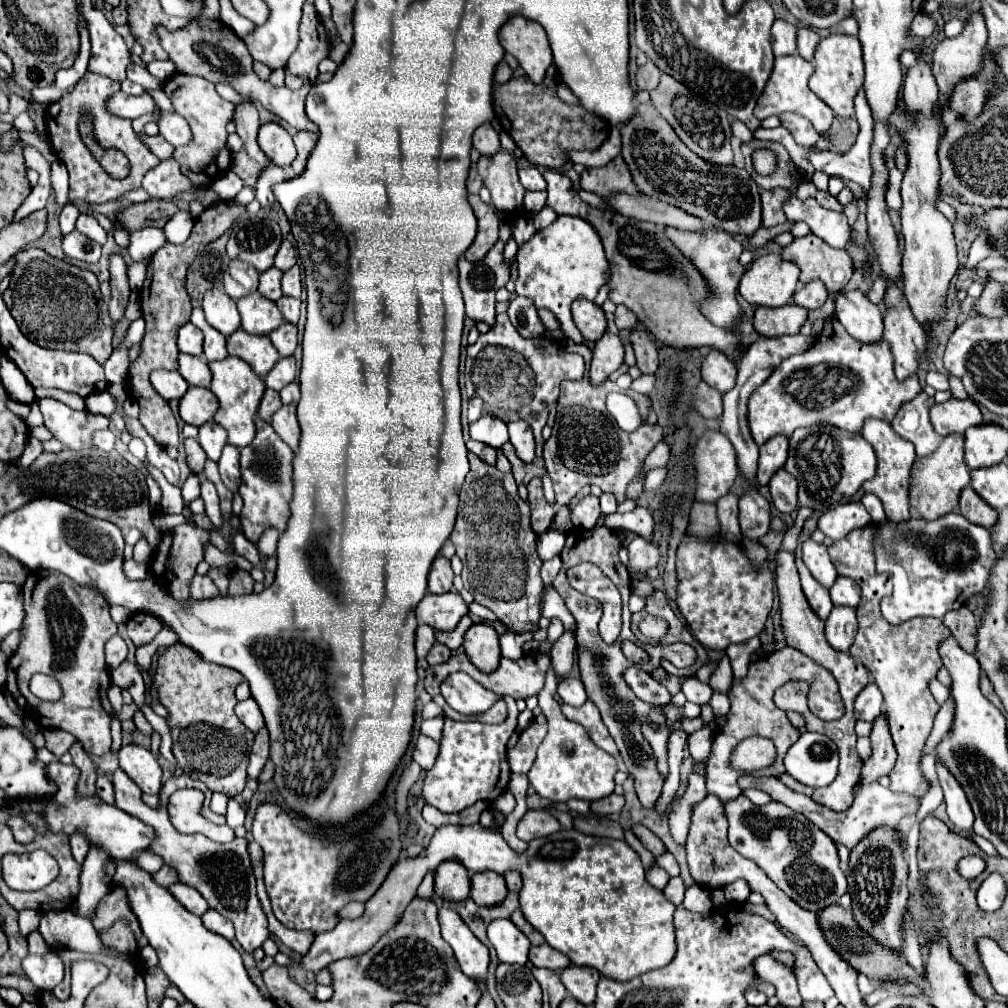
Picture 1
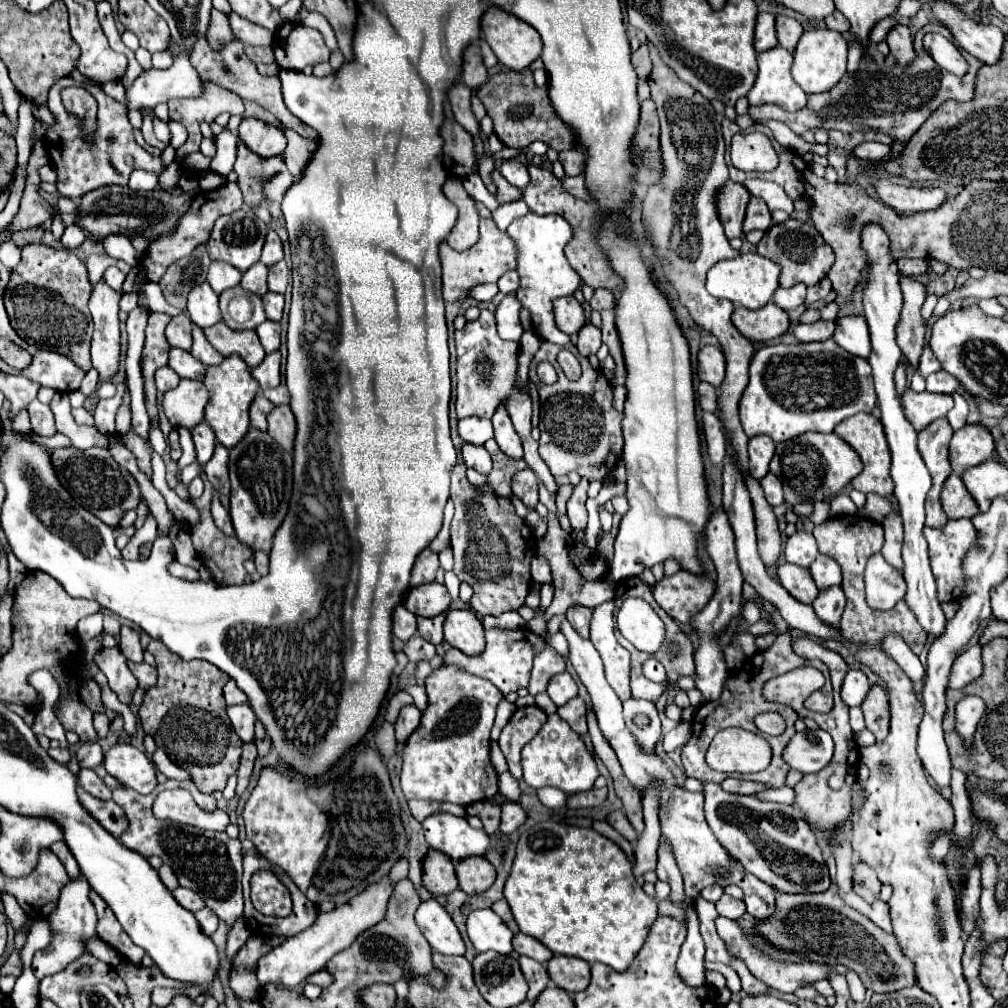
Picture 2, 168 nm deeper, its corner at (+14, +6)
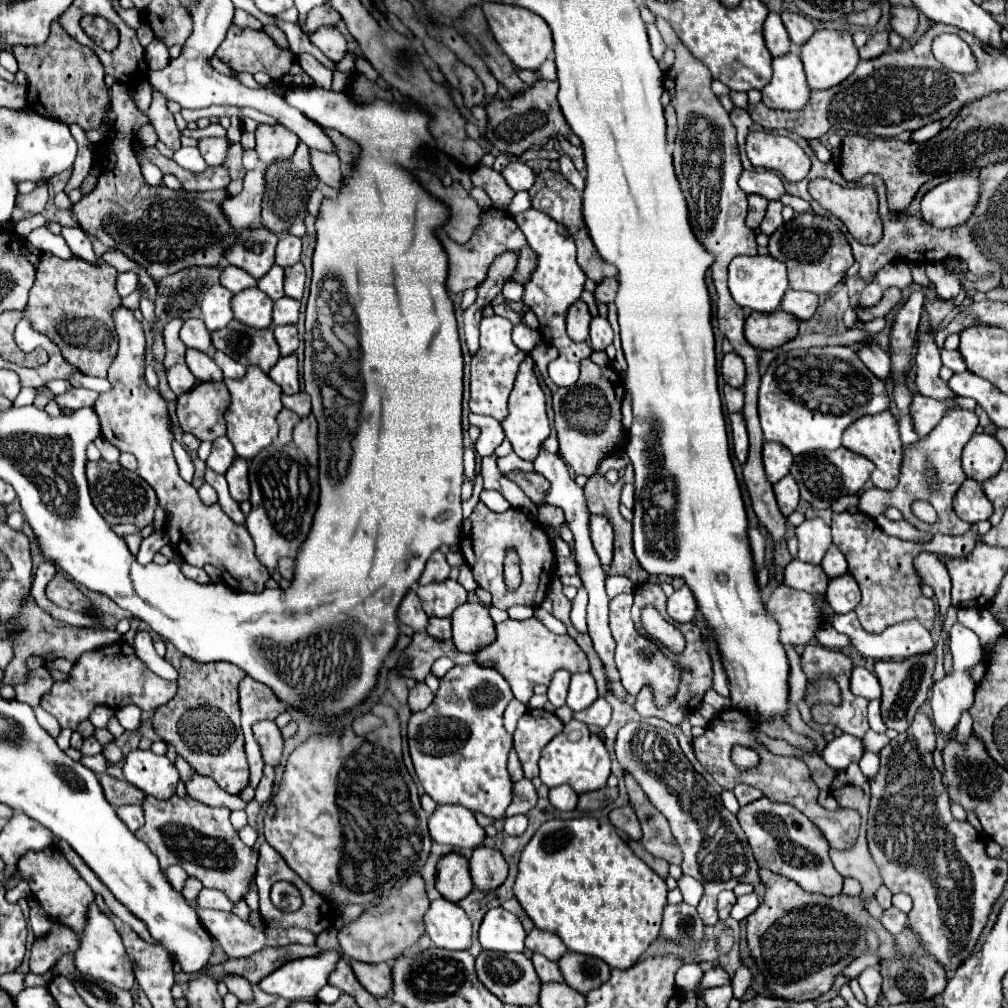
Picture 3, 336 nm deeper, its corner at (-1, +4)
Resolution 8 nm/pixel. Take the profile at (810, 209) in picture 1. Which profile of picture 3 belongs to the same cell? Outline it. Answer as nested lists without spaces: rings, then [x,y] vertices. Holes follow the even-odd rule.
[[[742,171],[738,185],[744,193],[748,193],[748,195],[756,193],[770,201],[784,195],[784,185],[782,185],[780,177],[772,171]]]

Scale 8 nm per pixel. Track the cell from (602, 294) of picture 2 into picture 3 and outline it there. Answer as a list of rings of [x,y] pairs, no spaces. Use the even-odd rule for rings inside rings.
[[[606,277],[604,281],[600,281],[600,283],[596,285],[594,297],[596,297],[598,301],[602,301],[602,303],[612,303],[614,297],[616,297],[616,289],[618,289],[616,279],[614,279],[614,277]]]

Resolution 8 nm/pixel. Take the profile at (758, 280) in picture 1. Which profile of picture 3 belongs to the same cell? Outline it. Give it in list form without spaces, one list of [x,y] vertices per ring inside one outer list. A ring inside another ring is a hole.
[[[738,255],[730,263],[730,277],[728,277],[728,289],[734,297],[734,301],[746,309],[746,311],[762,311],[772,313],[780,307],[780,301],[784,293],[788,291],[788,275],[786,265],[782,261],[776,261],[770,255]]]

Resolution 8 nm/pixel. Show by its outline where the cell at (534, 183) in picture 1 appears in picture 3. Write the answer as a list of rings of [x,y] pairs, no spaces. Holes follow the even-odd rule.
[[[510,161],[502,169],[502,177],[514,191],[528,191],[532,187],[532,181],[534,181],[532,169],[520,161]]]

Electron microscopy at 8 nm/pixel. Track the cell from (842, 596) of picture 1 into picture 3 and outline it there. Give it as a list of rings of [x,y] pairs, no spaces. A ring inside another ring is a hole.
[[[834,543],[828,547],[828,551],[826,551],[820,565],[822,565],[822,569],[826,571],[828,577],[838,577],[838,575],[846,573],[846,559],[844,559],[842,551]]]

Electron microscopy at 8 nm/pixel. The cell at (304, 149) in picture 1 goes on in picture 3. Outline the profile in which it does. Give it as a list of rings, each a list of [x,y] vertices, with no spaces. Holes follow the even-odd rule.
[[[312,151],[312,167],[314,167],[314,173],[320,177],[322,183],[326,183],[334,189],[342,187],[344,171],[342,171],[342,163],[340,163],[338,155]]]

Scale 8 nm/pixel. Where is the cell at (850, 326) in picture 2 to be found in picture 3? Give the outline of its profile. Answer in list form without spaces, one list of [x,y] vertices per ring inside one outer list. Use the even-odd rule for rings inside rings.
[[[868,345],[864,349],[858,351],[862,363],[878,377],[878,379],[888,379],[890,375],[890,357],[886,355],[886,351],[878,349],[876,345]]]

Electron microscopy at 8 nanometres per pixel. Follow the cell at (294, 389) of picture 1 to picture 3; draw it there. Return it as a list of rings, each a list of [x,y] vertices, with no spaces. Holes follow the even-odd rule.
[[[300,391],[296,395],[282,395],[282,403],[286,409],[294,411],[300,417],[308,417],[310,415],[310,397],[306,391]]]

